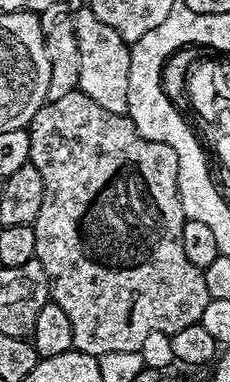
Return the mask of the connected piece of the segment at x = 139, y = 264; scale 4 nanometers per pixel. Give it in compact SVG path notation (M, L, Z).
M78 90L64 94L56 100L48 100L41 105L31 120L29 131L31 134L29 162L37 166L38 172L41 173L41 182L45 182L45 198L41 202L41 211L37 214L33 225L37 234L35 259L41 262L47 275L47 285L51 291L50 299L57 306L61 306L61 310L65 310L69 323L73 325L74 351L97 357L117 354L117 350L138 352L141 342L145 342L148 334L154 332L170 334L185 326L200 323L205 314L205 306L211 301L211 295L205 287L203 269L193 266L193 262L185 258L185 250L181 246L181 230L185 217L177 186L177 154L173 154L173 146L165 146L165 142L153 142L145 138L139 133L130 116L109 114L109 110L97 106L93 98Z

